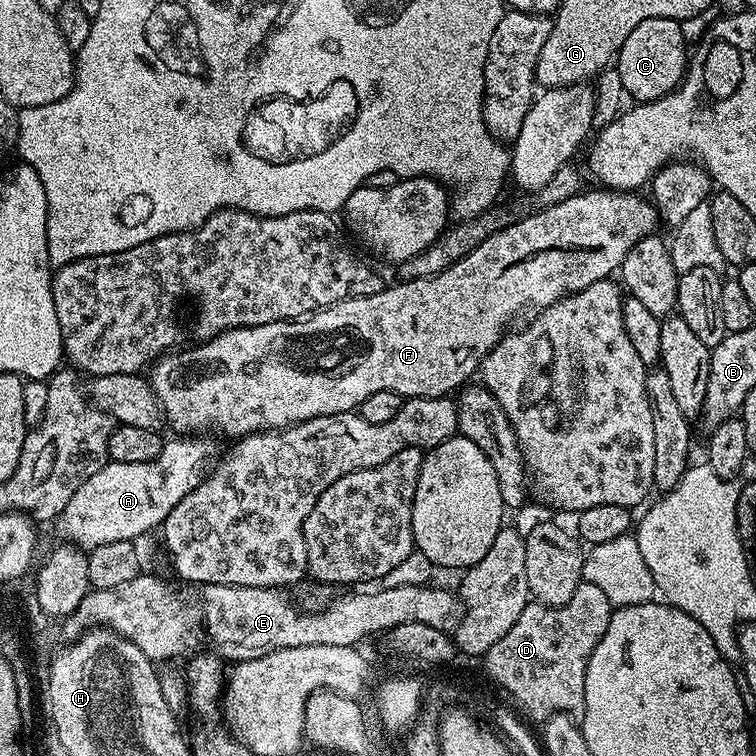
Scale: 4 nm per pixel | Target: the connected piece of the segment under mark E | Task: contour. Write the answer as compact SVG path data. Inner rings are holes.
M425 583L397 588L381 587L380 592L356 590L353 596L337 595L327 606L316 606L300 613L301 609L295 603L292 605L283 596L283 591L274 588L206 584L200 596L200 620L204 623L209 642L216 647L213 648L215 655L228 662L262 658L274 650L298 646L350 648L359 645L359 640L371 632L384 634L389 628L402 626L406 622L422 622L447 629L458 616L457 597L453 593L451 596L444 588L432 587Z

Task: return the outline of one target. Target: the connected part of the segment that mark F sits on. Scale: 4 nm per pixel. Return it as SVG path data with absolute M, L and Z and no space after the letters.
M596 190L600 192L581 191L578 196L566 198L566 202L549 204L541 207L541 212L532 212L521 220L505 223L503 228L490 233L477 248L466 253L461 260L456 260L446 270L442 270L433 276L421 276L419 280L404 280L393 286L385 286L378 294L369 296L352 296L348 300L340 300L337 304L331 304L329 308L322 308L319 312L313 312L298 320L275 320L266 322L262 326L253 328L227 328L225 332L218 332L212 340L193 343L191 346L181 347L179 350L169 351L161 355L155 361L151 369L150 383L154 394L160 403L160 411L166 424L173 428L176 434L212 434L208 432L221 432L224 436L239 438L251 436L253 432L271 432L288 427L289 424L300 424L303 420L309 420L315 416L329 416L330 414L342 414L343 412L356 412L370 394L378 394L378 390L390 390L401 398L415 398L417 396L448 396L469 383L471 376L477 375L484 355L498 341L504 339L509 331L512 319L523 308L539 310L548 308L554 302L573 292L586 290L599 280L609 279L619 269L620 264L626 258L626 254L644 236L651 236L657 231L658 213L651 199L640 197L636 192L614 192L611 190Z

